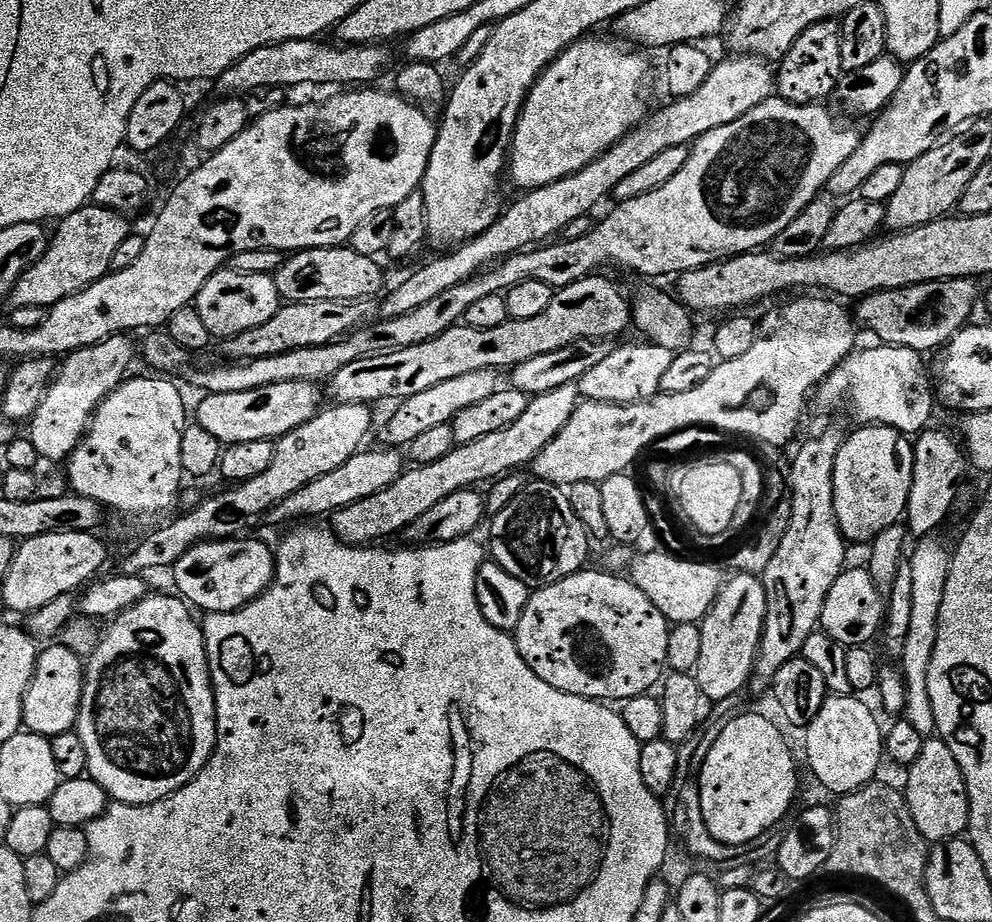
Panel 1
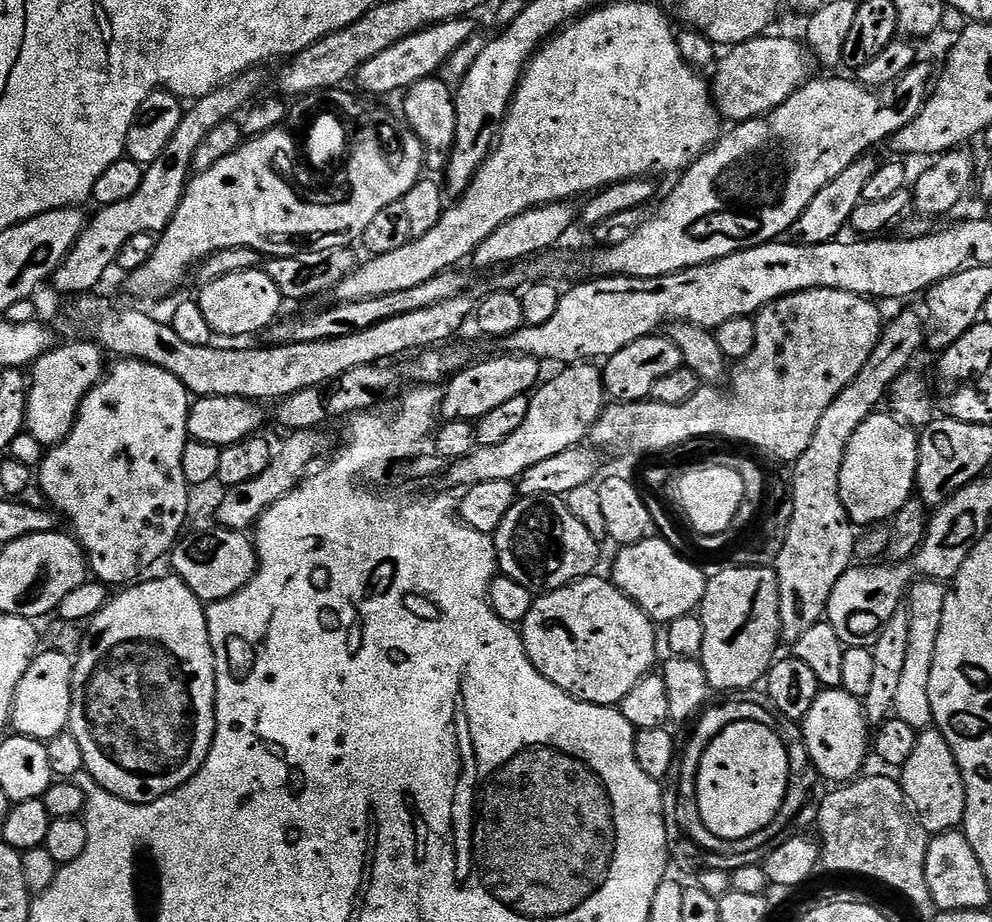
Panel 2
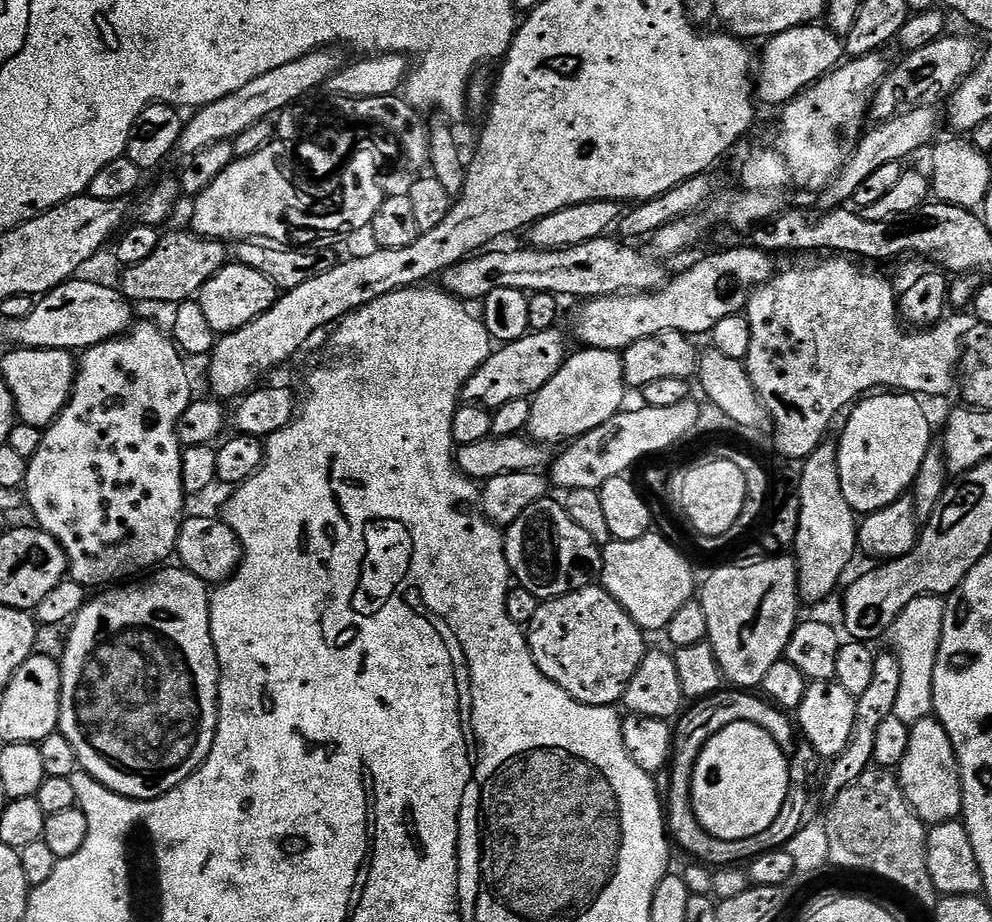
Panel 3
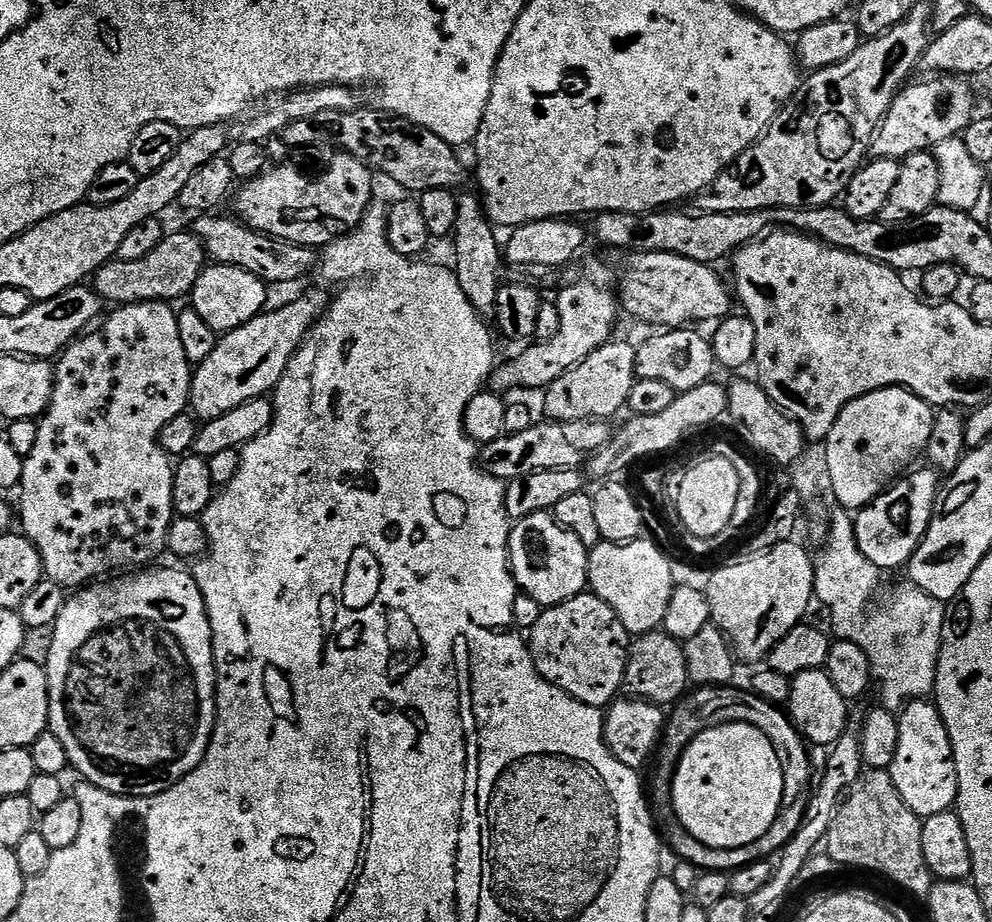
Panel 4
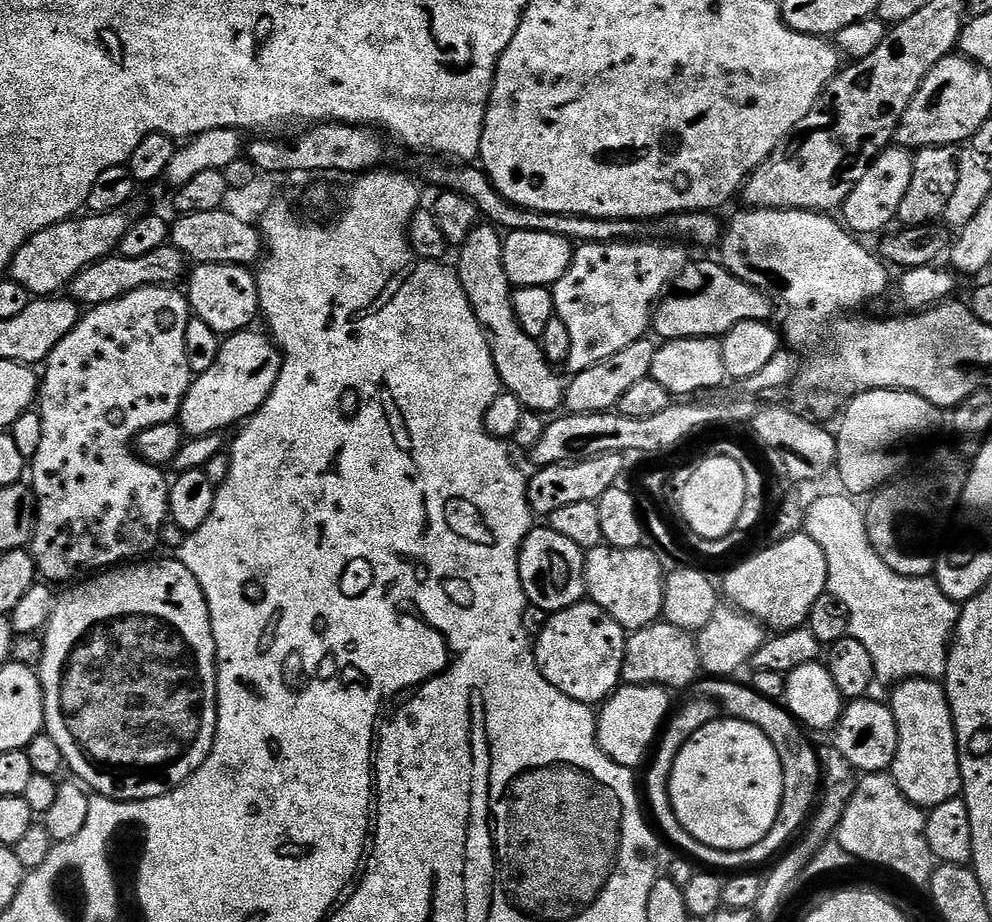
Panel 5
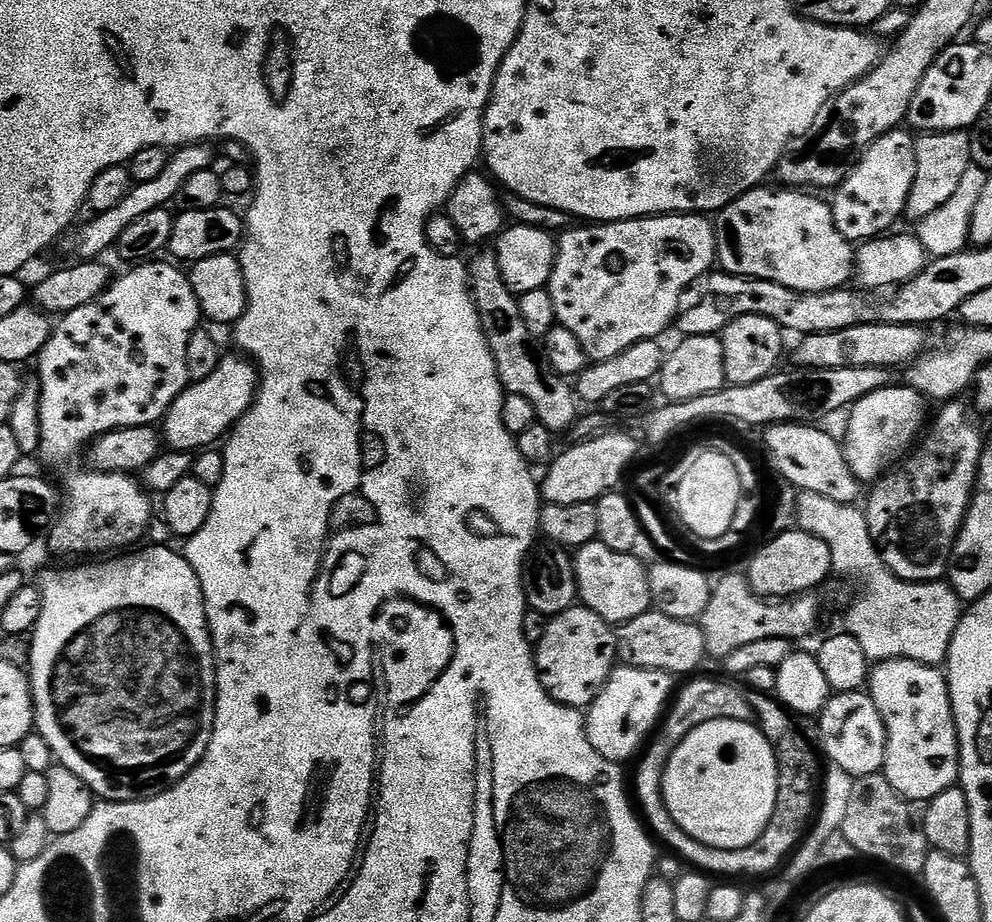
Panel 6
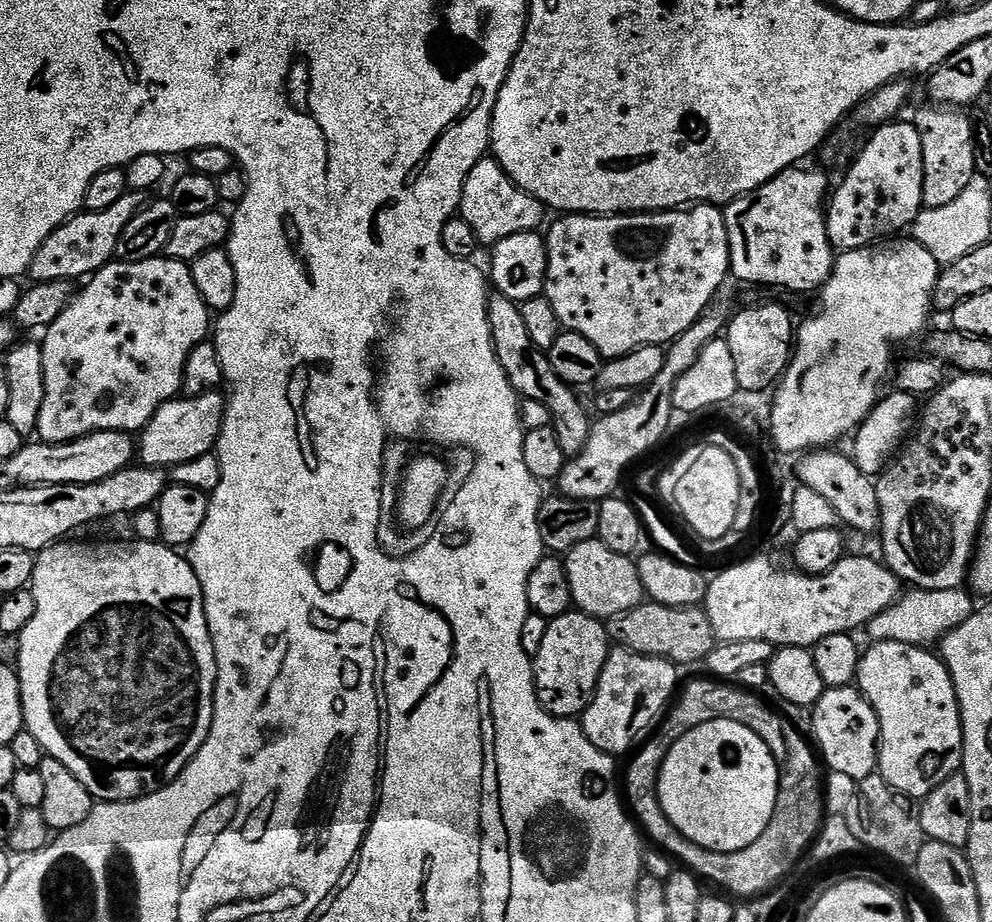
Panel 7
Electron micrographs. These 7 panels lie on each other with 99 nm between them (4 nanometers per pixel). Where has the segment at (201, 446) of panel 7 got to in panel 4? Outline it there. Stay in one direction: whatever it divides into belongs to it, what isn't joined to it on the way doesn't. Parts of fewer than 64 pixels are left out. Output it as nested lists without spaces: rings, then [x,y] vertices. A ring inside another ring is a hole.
[[[308,292],[281,308],[265,310],[255,316],[246,326],[238,326],[238,330],[225,332],[214,346],[214,354],[206,358],[192,374],[192,395],[190,408],[201,421],[207,422],[214,418],[222,418],[222,414],[234,410],[234,406],[242,406],[242,402],[250,402],[259,396],[267,397],[275,389],[276,384],[288,372],[290,362],[296,357],[296,351],[308,339],[316,326],[317,320],[328,311],[330,296],[324,292]]]

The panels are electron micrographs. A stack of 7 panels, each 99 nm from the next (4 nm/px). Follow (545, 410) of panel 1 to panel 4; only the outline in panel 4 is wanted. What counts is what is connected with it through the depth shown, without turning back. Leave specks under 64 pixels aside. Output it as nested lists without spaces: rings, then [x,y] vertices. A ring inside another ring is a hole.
[[[619,338],[603,344],[586,362],[574,366],[562,378],[555,380],[543,393],[544,404],[548,407],[546,414],[549,421],[560,424],[570,422],[611,421],[611,416],[616,416],[625,411],[630,390],[637,382],[636,374],[636,349],[637,345],[627,344]]]

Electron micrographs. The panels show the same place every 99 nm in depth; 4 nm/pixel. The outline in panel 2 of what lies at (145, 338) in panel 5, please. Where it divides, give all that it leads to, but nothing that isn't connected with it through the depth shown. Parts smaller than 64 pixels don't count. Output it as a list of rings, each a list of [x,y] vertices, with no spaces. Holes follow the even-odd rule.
[[[120,358],[115,363],[116,365],[113,368],[111,365],[107,369],[104,379],[88,392],[87,398],[80,404],[76,421],[67,438],[60,444],[47,449],[45,458],[38,469],[38,487],[44,491],[44,496],[48,499],[49,505],[67,523],[68,520],[72,523],[72,528],[70,527],[71,535],[75,536],[76,541],[84,547],[84,554],[88,558],[91,575],[105,586],[113,586],[112,584],[128,586],[139,581],[145,575],[143,572],[151,564],[158,563],[163,556],[165,559],[175,548],[178,537],[185,531],[184,523],[188,520],[188,492],[190,492],[190,486],[186,482],[186,474],[182,474],[182,450],[186,450],[190,439],[188,434],[190,393],[185,384],[178,382],[178,378],[174,378],[174,374],[170,374],[153,364],[147,364],[144,360]]]

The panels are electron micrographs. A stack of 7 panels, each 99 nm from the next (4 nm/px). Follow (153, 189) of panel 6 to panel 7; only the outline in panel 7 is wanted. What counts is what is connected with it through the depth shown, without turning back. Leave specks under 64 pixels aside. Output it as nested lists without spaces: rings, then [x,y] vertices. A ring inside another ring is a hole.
[[[129,190],[122,198],[118,198],[118,202],[114,202],[114,206],[110,206],[110,210],[84,210],[71,216],[65,224],[58,226],[58,230],[54,230],[54,234],[50,234],[50,238],[46,238],[46,242],[42,242],[38,254],[34,254],[30,269],[30,276],[33,276],[31,279],[37,284],[59,280],[80,282],[99,272],[115,257],[122,230],[130,226],[130,218],[134,218],[145,203],[145,197],[141,193]]]

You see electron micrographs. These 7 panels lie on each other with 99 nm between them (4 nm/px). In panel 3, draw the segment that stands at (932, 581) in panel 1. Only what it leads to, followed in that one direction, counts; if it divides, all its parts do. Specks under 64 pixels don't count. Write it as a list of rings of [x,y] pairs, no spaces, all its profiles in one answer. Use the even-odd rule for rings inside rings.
[[[919,596],[902,610],[902,614],[892,624],[891,651],[902,666],[902,686],[898,689],[898,699],[894,702],[892,714],[909,726],[929,719],[934,706],[934,666],[938,662],[938,650],[942,642],[945,601],[939,596]]]

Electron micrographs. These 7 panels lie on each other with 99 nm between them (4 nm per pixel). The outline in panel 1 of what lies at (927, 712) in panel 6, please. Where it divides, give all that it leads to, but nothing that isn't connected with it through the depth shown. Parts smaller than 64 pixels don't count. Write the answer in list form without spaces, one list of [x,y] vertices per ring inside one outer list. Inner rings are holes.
[[[939,738],[925,739],[918,762],[907,769],[906,776],[908,788],[903,789],[904,798],[908,801],[914,826],[918,826],[922,838],[935,846],[963,837],[968,830],[970,814],[968,787],[958,766],[958,758],[950,754],[950,746],[946,746],[946,742]]]

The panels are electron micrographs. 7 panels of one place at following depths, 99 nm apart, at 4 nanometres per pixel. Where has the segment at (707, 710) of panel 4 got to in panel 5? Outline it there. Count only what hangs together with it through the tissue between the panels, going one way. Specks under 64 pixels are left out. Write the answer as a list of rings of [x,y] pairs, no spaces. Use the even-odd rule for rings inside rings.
[[[736,678],[705,679],[699,685],[699,688],[701,687],[699,695],[703,699],[712,700],[725,717],[750,722],[750,726],[758,726],[758,730],[762,730],[762,734],[770,738],[774,750],[778,750],[778,762],[782,762],[782,806],[778,810],[778,818],[770,834],[766,834],[762,842],[746,850],[734,850],[733,852],[723,852],[717,848],[707,849],[707,867],[712,870],[721,870],[720,868],[752,870],[757,867],[755,864],[764,864],[768,859],[771,861],[779,857],[789,847],[788,839],[792,835],[795,837],[809,823],[822,792],[822,764],[820,768],[820,760],[816,757],[811,742],[804,737],[805,729],[801,727],[796,717],[783,703],[770,698],[762,698],[762,694],[758,694],[758,690],[754,690],[751,683],[739,684],[738,681],[739,679]]]

